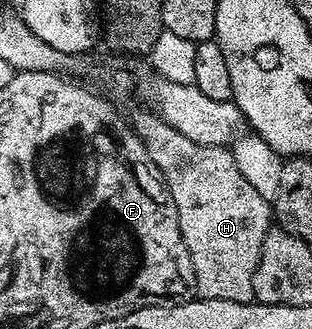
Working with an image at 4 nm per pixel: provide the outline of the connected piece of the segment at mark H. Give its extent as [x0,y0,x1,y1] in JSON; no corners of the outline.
[131,113,271,302]

